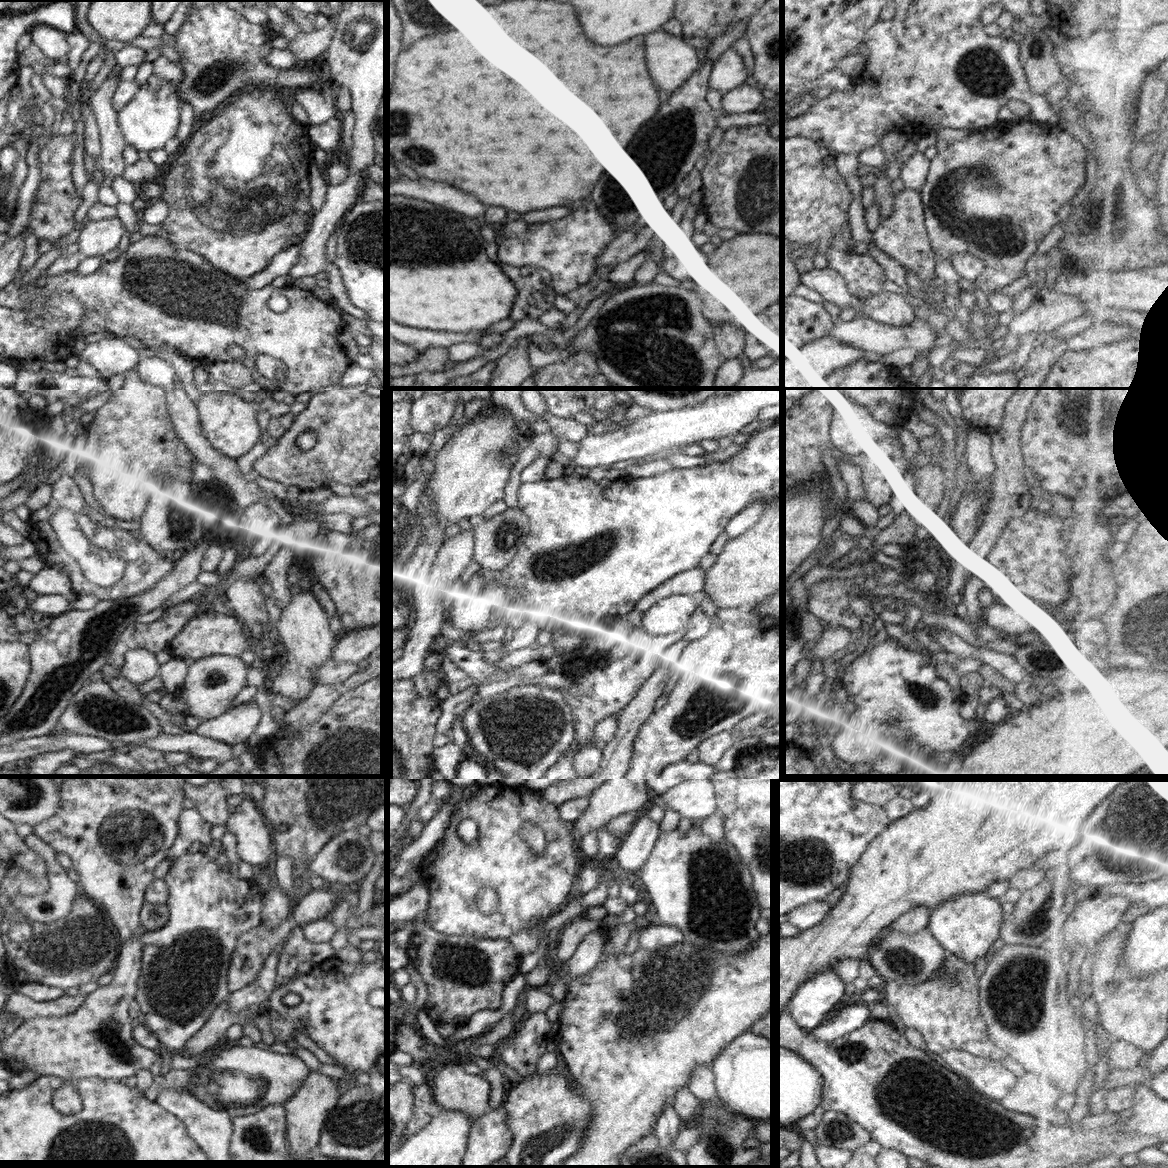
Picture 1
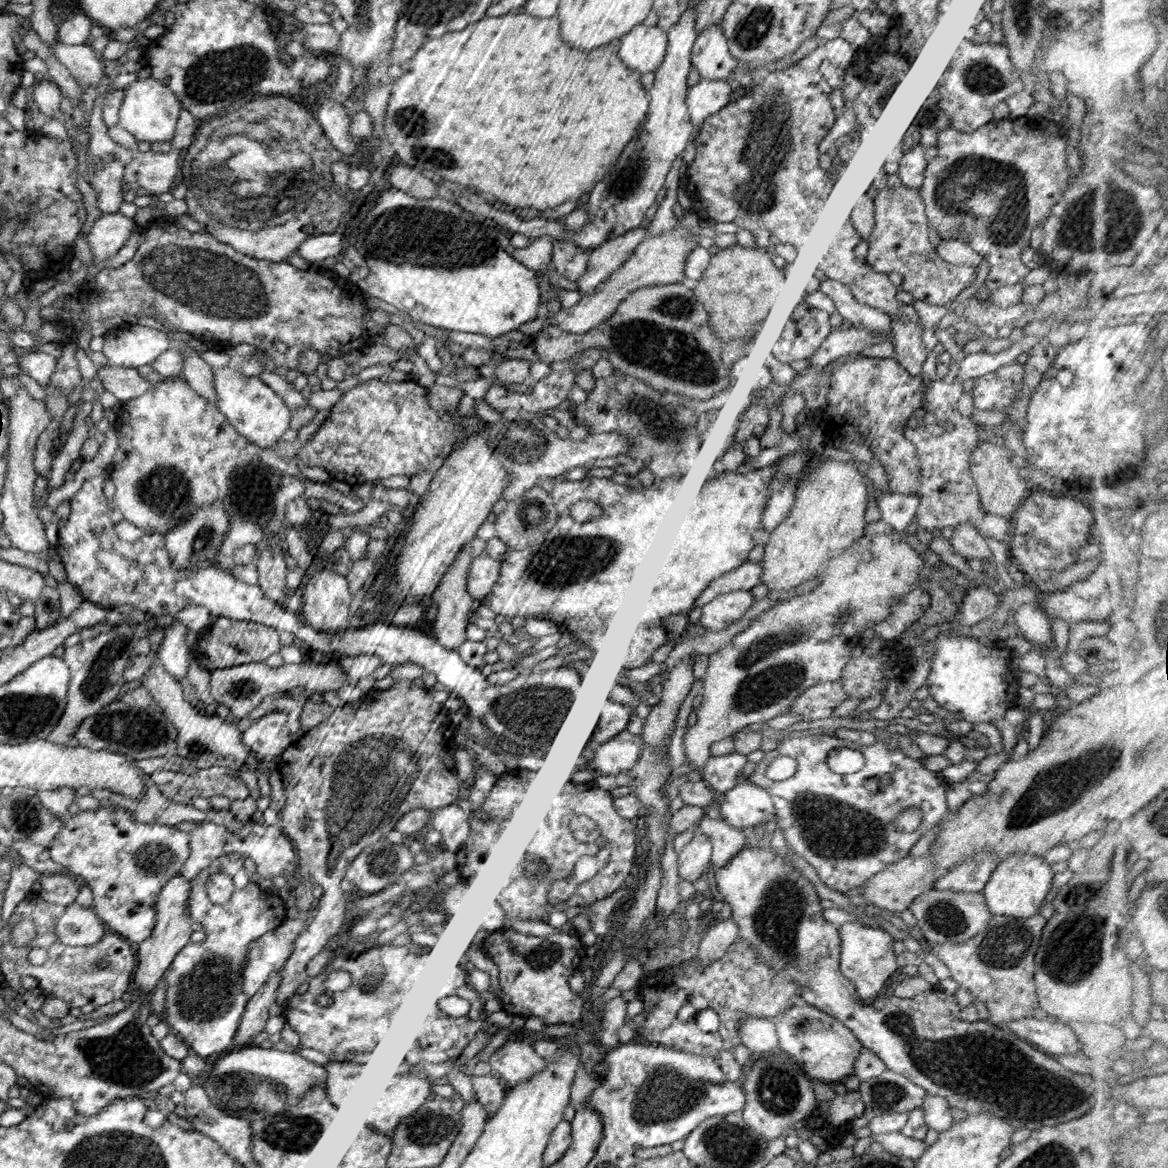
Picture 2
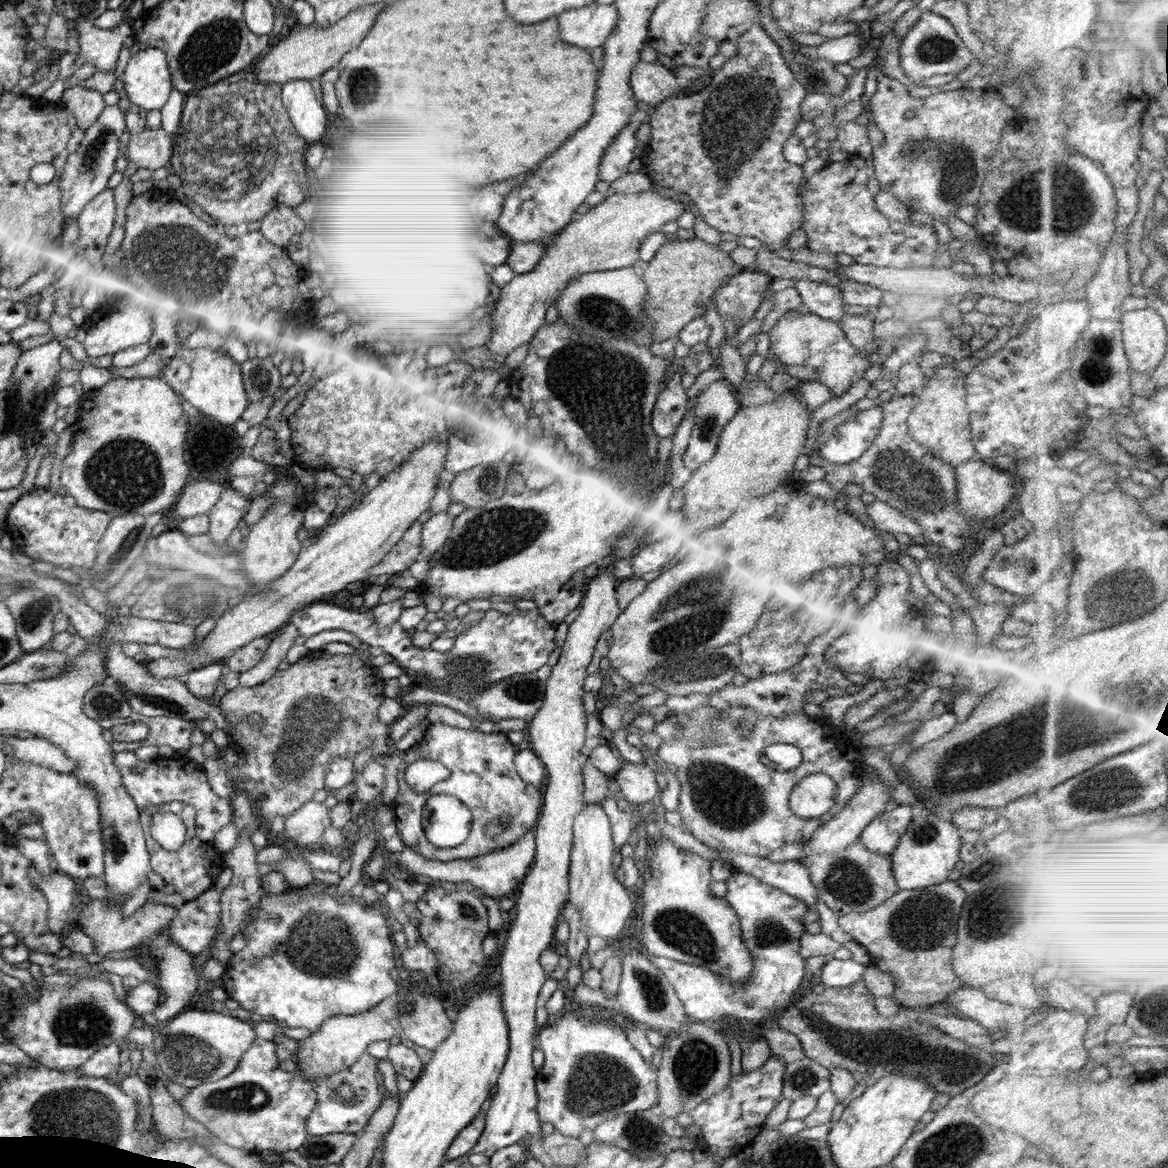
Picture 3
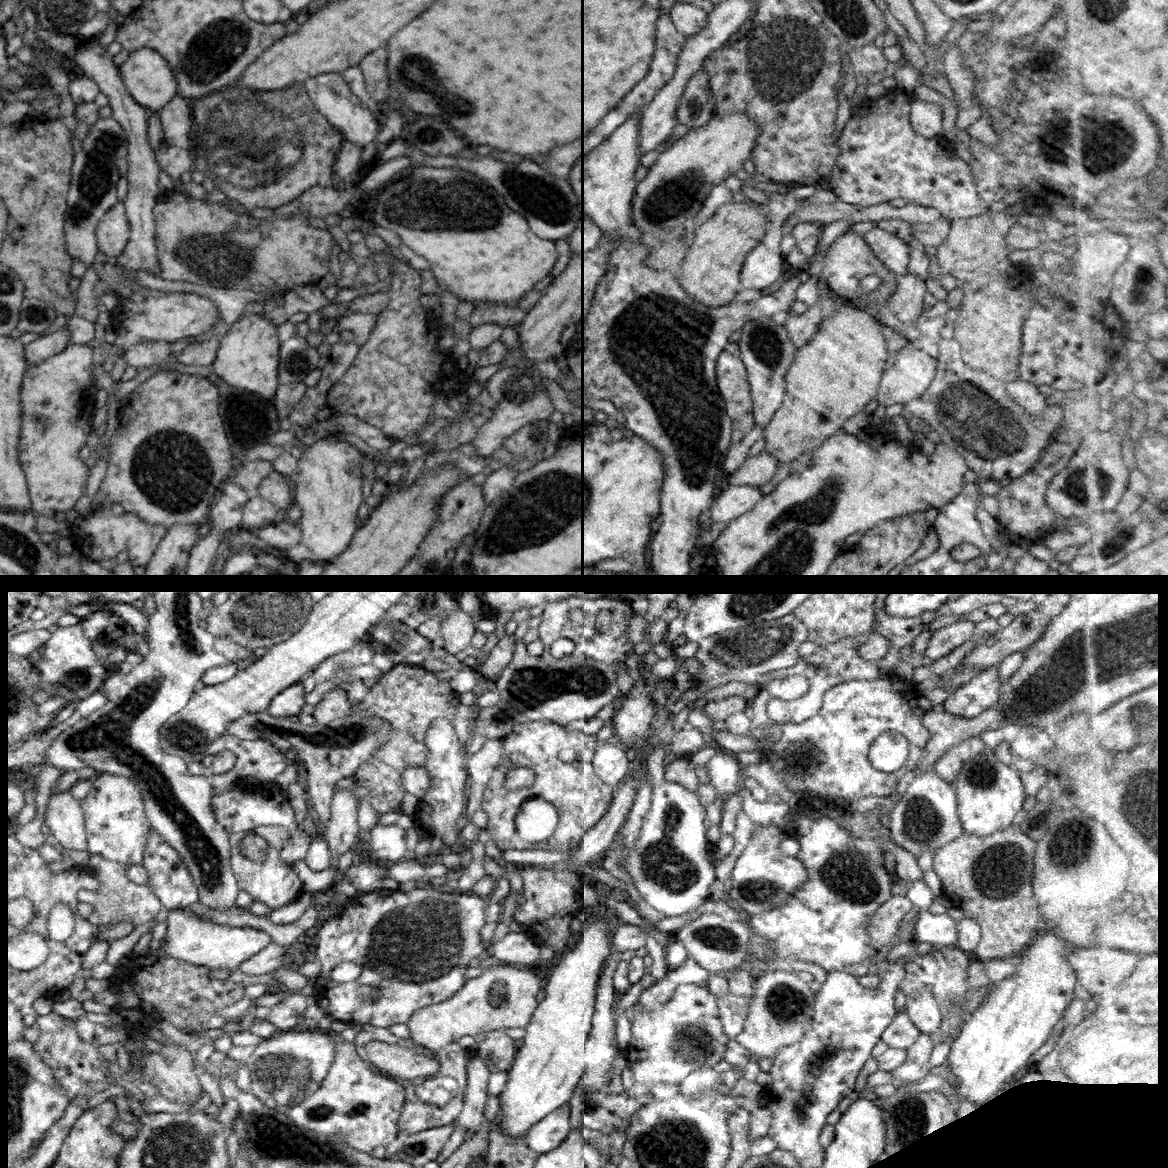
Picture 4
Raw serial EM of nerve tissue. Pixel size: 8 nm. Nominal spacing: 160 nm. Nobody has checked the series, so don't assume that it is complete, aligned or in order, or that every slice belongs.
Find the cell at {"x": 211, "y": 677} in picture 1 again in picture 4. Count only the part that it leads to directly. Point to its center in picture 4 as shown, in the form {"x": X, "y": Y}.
{"x": 123, "y": 739}

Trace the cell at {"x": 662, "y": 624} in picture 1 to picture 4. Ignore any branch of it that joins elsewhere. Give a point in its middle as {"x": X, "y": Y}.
{"x": 736, "y": 500}

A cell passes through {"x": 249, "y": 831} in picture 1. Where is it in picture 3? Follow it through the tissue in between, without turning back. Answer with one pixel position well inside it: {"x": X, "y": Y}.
{"x": 168, "y": 779}

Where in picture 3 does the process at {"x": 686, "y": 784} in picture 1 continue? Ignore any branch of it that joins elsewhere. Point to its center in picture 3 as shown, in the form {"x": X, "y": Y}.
{"x": 638, "y": 784}

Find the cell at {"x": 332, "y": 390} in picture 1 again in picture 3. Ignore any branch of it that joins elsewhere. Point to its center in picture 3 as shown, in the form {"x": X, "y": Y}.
{"x": 369, "y": 420}

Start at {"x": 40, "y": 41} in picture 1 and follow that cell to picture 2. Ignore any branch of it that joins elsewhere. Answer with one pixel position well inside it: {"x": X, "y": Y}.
{"x": 81, "y": 60}

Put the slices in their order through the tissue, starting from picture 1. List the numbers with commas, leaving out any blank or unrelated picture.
1, 2, 3, 4

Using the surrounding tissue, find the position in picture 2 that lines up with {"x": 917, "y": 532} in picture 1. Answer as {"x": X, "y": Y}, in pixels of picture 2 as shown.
{"x": 945, "y": 527}

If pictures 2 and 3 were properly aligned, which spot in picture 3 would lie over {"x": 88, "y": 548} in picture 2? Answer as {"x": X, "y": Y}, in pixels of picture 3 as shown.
{"x": 34, "y": 516}

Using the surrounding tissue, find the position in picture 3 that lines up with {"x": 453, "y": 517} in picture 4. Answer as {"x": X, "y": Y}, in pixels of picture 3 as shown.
{"x": 399, "y": 539}

